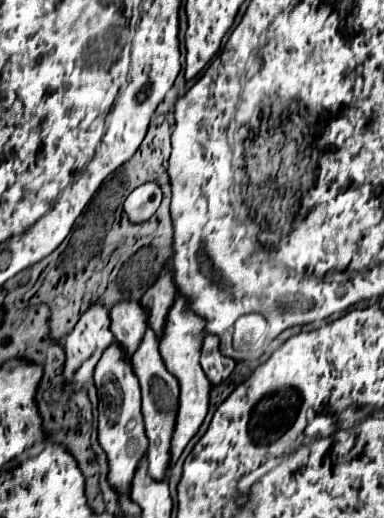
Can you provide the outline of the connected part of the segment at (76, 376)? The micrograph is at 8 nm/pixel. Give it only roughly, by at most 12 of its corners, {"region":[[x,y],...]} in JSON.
{"region":[[94,302],[66,336],[64,376],[82,388],[114,342],[104,304]]}

